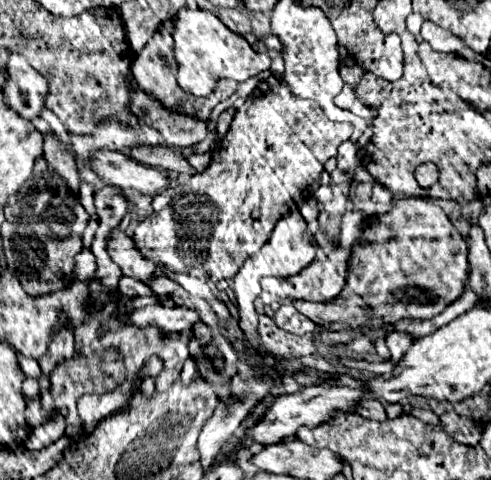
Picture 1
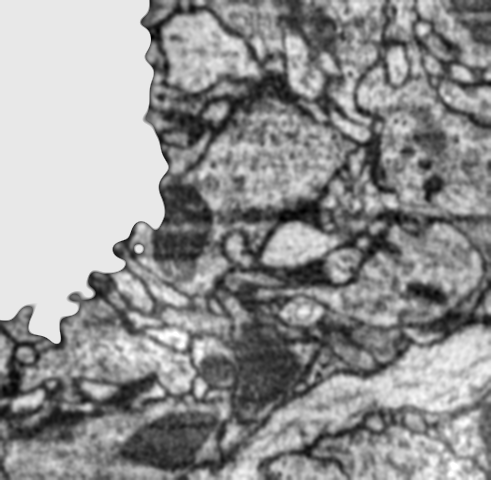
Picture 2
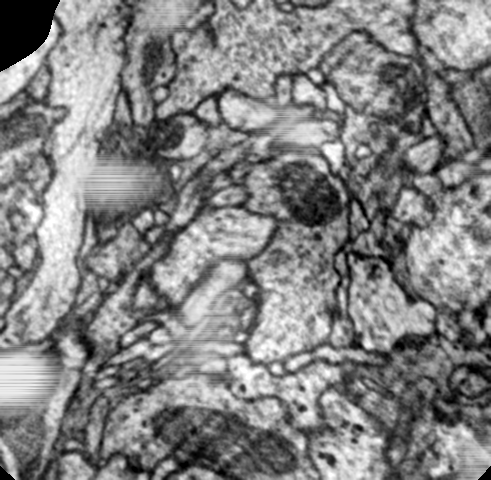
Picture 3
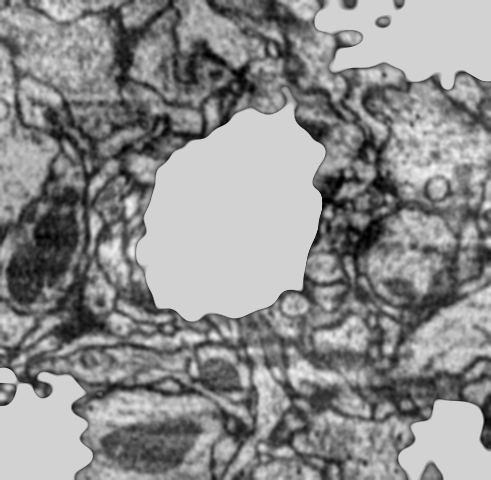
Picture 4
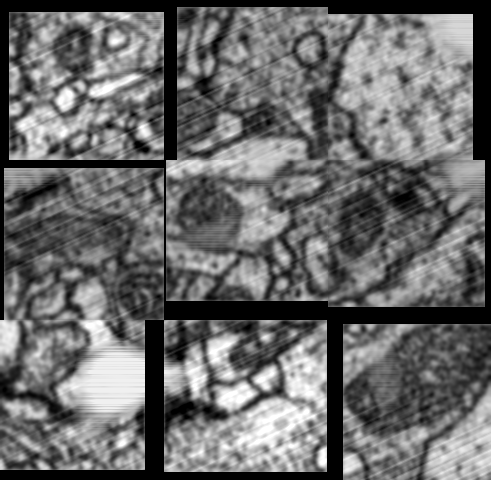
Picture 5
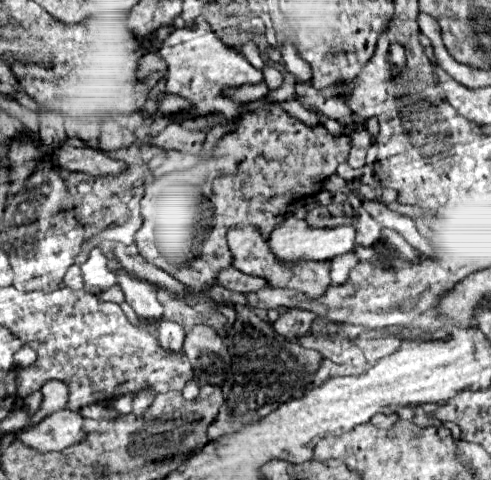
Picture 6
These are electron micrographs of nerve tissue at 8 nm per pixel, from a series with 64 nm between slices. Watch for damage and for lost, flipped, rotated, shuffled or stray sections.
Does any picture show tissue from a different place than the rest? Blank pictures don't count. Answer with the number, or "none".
5

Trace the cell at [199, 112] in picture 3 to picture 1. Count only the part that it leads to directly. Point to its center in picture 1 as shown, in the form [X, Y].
[183, 320]

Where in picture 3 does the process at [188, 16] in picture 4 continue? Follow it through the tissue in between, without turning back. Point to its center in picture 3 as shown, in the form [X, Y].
[377, 309]

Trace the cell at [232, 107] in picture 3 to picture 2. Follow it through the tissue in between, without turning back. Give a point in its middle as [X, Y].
[135, 291]

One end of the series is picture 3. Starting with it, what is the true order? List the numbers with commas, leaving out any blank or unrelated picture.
3, 6, 2, 1, 4

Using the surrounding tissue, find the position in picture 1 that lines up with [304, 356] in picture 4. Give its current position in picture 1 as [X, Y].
[305, 361]

